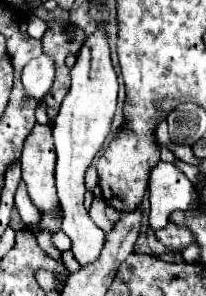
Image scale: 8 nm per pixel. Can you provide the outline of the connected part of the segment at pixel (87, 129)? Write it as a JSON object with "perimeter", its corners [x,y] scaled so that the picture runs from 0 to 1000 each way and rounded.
{"perimeter":[[[505,95],[427,122],[398,169],[379,176],[369,216],[350,230],[350,291],[291,358],[291,378],[262,405],[262,486],[272,486],[272,642],[291,696],[311,709],[301,777],[350,811],[350,851],[369,878],[408,899],[466,878],[505,831],[505,784],[437,743],[427,709],[408,703],[408,581],[447,554],[456,527],[485,514],[515,459],[544,432],[544,399],[563,372],[573,270],[534,209],[534,169],[515,142]]]}

